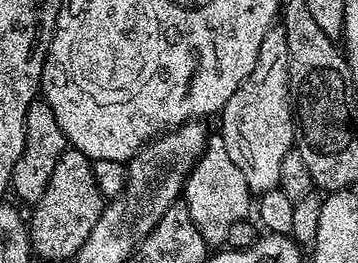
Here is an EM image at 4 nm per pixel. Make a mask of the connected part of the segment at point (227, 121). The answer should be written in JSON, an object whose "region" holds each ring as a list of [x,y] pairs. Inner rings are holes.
{"region":[[[282,25],[273,26],[269,33],[265,33],[265,41],[261,41],[261,53],[257,53],[257,65],[253,65],[253,73],[249,73],[237,93],[229,97],[221,118],[225,149],[229,149],[233,165],[245,173],[249,189],[253,193],[262,193],[278,188],[281,161],[285,161],[285,153],[292,151],[297,143],[289,85],[289,41],[285,41]]]}

